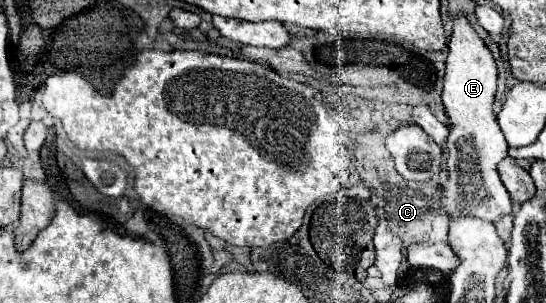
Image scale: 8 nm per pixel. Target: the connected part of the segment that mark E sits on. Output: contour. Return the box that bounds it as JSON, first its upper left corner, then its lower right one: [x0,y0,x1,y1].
[438,16,512,220]

